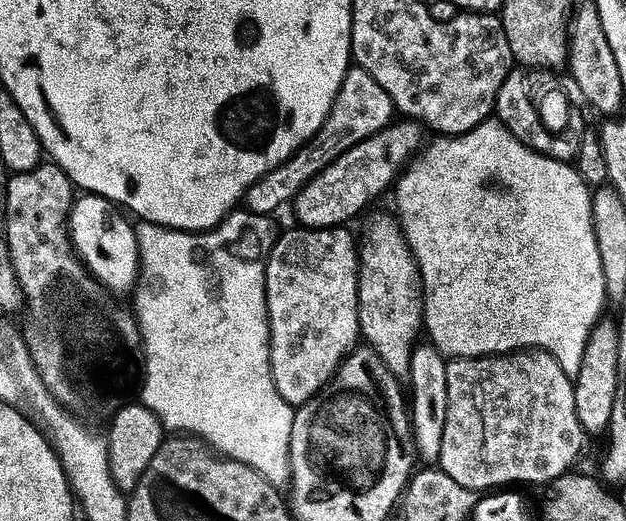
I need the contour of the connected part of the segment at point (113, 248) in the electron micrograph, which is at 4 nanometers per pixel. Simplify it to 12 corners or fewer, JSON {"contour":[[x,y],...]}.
{"contour":[[84,195],[66,222],[76,256],[109,294],[140,275],[133,222]]}

